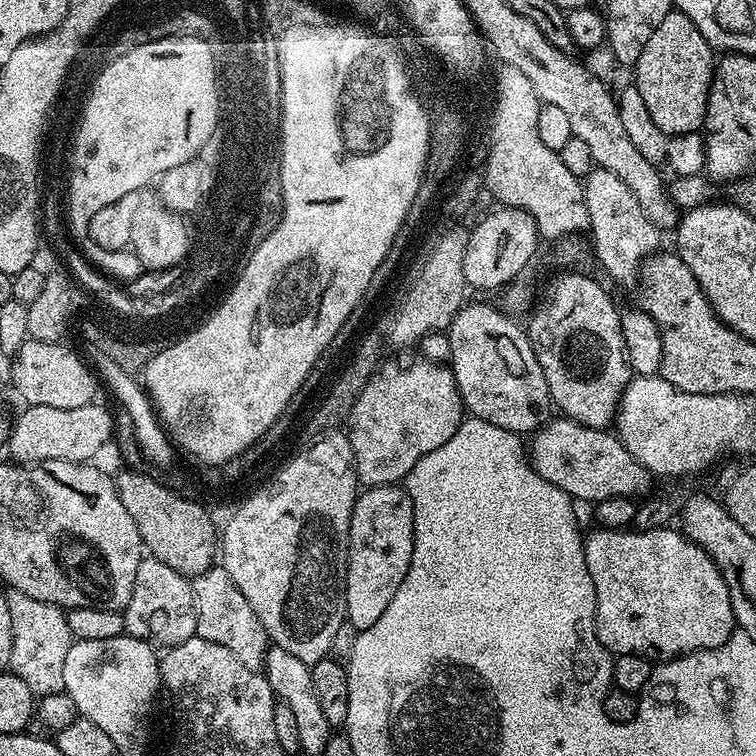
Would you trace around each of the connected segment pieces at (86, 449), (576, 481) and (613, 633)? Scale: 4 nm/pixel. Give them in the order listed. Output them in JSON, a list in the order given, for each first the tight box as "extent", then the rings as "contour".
[{"extent":[6,402,114,466],"contour":[[[93,402],[86,406],[74,406],[74,410],[58,410],[58,406],[27,405],[10,428],[6,445],[11,459],[17,464],[31,466],[42,460],[61,460],[62,462],[95,461],[96,455],[104,448],[104,443],[114,436],[114,416],[110,411]]]},{"extent":[530,418,654,502],"contour":[[[567,418],[549,419],[543,428],[536,429],[530,440],[530,463],[546,482],[558,486],[573,501],[595,502],[606,498],[630,496],[644,498],[653,491],[654,477],[626,450],[615,431],[582,426]]]},{"extent":[584,526,737,662],"contour":[[[672,526],[655,528],[645,532],[601,527],[597,527],[595,531],[590,534],[587,533],[584,541],[584,553],[586,554],[586,566],[590,570],[590,578],[594,582],[594,590],[596,591],[596,633],[602,642],[602,646],[607,648],[609,652],[616,656],[638,654],[653,662],[663,662],[675,660],[677,656],[688,656],[691,652],[701,652],[707,648],[717,648],[732,637],[733,631],[737,627],[737,622],[736,615],[732,609],[732,603],[730,602],[730,590],[726,586],[718,566],[710,558],[710,554],[706,554],[704,548],[688,539],[683,531],[677,530]]]}]

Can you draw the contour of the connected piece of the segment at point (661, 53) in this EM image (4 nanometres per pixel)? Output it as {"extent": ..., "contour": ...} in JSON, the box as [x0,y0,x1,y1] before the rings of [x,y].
{"extent":[634,10,714,137],"contour":[[[675,10],[668,12],[666,18],[662,18],[662,23],[658,25],[658,30],[650,34],[634,66],[636,72],[634,87],[638,90],[638,94],[642,94],[646,102],[646,110],[650,110],[650,118],[654,118],[654,126],[658,126],[658,130],[662,130],[668,137],[687,132],[700,132],[706,118],[708,91],[712,89],[713,71],[714,49],[706,42],[706,38],[702,38],[698,26],[694,26],[694,22],[686,18],[686,14]]]}

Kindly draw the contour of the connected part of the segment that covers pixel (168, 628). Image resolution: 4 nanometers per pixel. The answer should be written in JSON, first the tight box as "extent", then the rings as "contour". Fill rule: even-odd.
{"extent":[123,555,196,650],"contour":[[[145,555],[140,561],[138,574],[134,574],[134,590],[123,613],[127,635],[164,650],[196,635],[196,600],[191,579],[150,555]]]}

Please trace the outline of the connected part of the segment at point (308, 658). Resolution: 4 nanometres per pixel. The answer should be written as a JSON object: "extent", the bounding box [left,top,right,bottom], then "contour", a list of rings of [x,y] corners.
{"extent":[218,430,357,666],"contour":[[[332,430],[312,447],[309,455],[296,460],[247,507],[236,508],[218,540],[222,560],[224,556],[222,567],[250,602],[269,641],[275,647],[290,650],[294,658],[302,658],[302,662],[310,666],[331,653],[334,634],[338,626],[346,622],[344,587],[348,573],[348,535],[357,495],[352,444],[343,431]]]}

